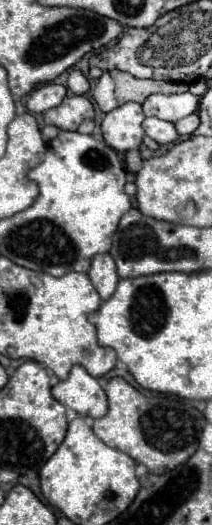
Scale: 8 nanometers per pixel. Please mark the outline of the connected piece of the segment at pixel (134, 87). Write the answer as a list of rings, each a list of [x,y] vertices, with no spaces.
[[[112,70],[110,76],[114,78],[114,84],[116,84],[116,100],[118,100],[118,104],[126,104],[126,102],[142,104],[154,92],[178,94],[178,92],[186,92],[188,90],[188,84],[140,80],[140,78],[134,78],[132,74],[120,72],[120,70]]]

